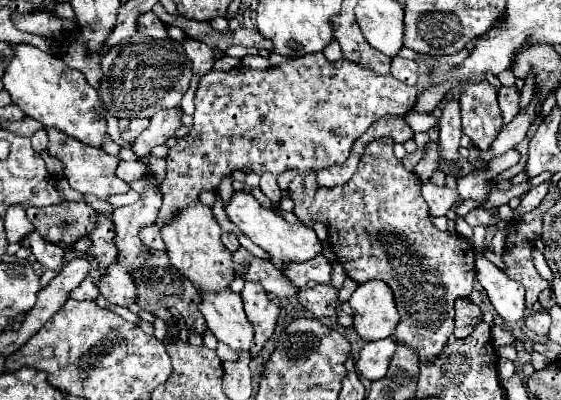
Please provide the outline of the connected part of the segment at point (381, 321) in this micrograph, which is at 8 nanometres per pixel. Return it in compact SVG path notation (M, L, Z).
M370 280L360 284L348 302L354 310L354 330L362 340L380 340L394 334L400 314L392 290L384 282Z

